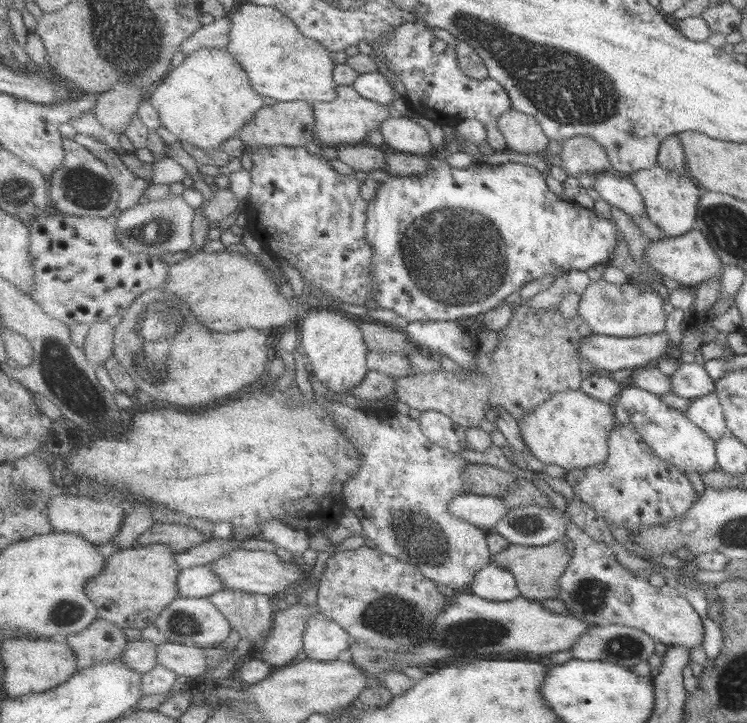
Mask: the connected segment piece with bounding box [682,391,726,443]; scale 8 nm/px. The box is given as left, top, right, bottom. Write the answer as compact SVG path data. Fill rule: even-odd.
M715 391L690 399L689 405L682 410L682 413L689 422L700 428L711 440L714 440L714 443L726 434L722 408Z

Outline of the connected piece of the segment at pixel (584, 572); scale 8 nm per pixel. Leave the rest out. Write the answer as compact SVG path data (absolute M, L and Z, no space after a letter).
M571 522L567 525L567 536L574 543L571 564L560 578L561 592L557 599L563 601L568 614L580 617L587 624L611 625L619 624L629 628L636 628L650 636L656 642L662 642L666 646L679 645L682 647L694 647L701 644L703 627L699 616L689 605L685 598L681 598L675 587L661 586L655 588L648 584L647 580L639 577L639 574L631 572L615 557L612 548L601 541L593 540L579 526Z

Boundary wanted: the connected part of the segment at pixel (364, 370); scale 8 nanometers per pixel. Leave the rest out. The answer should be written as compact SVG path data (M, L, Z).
M312 307L306 308L306 311L302 320L301 344L305 349L309 370L329 390L349 394L350 388L361 384L371 372L368 365L371 350L364 339L359 320L329 309Z

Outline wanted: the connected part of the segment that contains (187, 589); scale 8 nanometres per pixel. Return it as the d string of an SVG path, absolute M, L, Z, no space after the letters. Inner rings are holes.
M210 565L185 568L180 572L180 597L206 598L225 589L220 576Z

